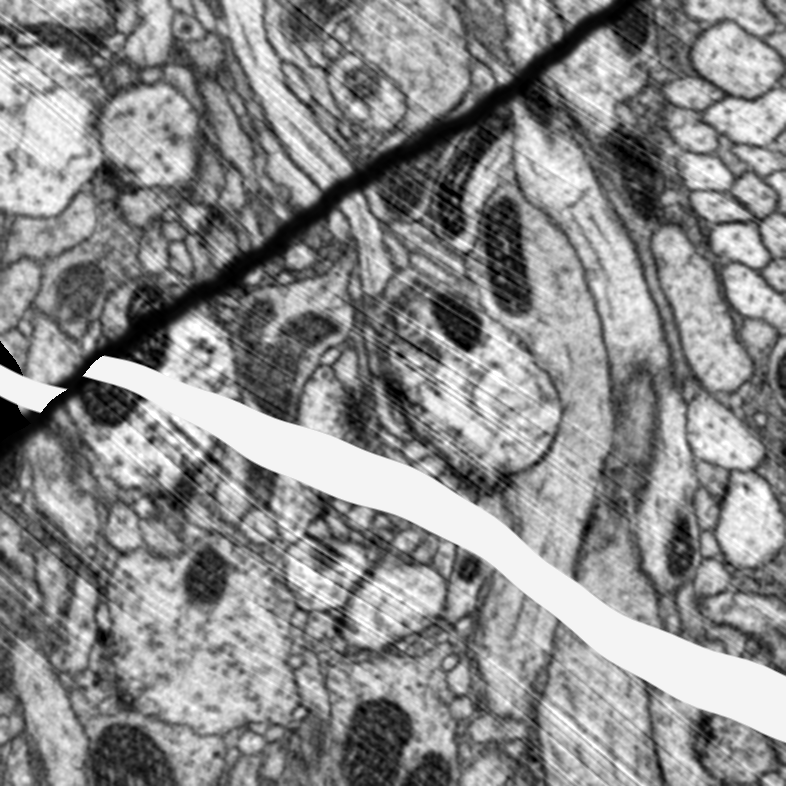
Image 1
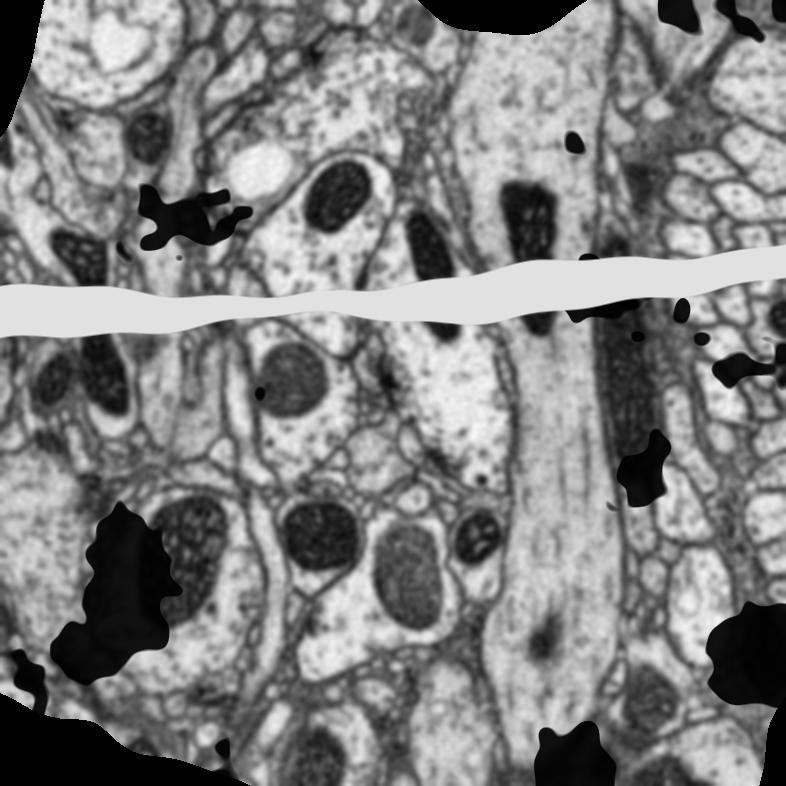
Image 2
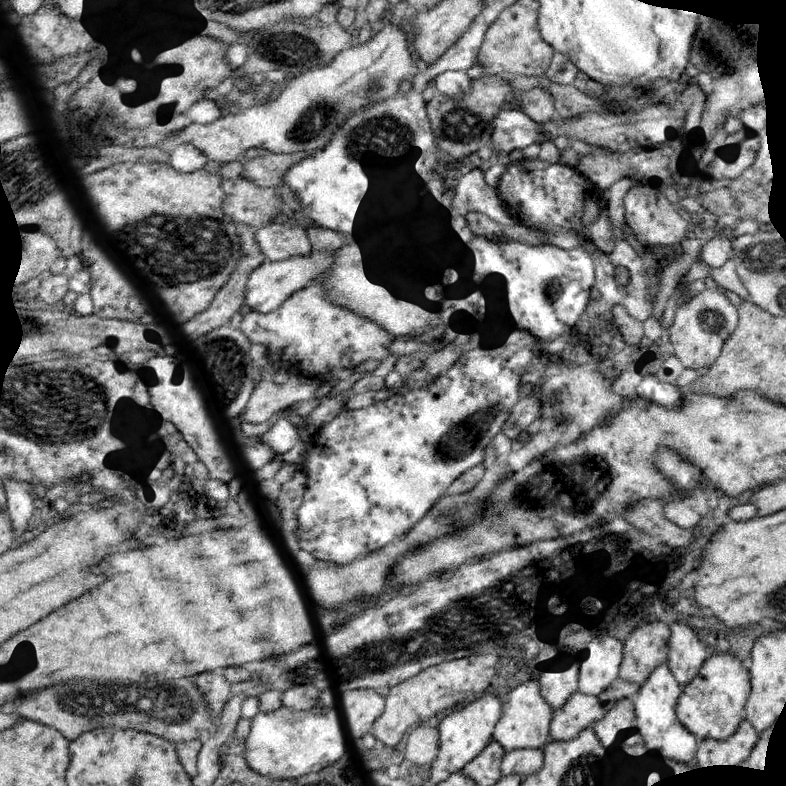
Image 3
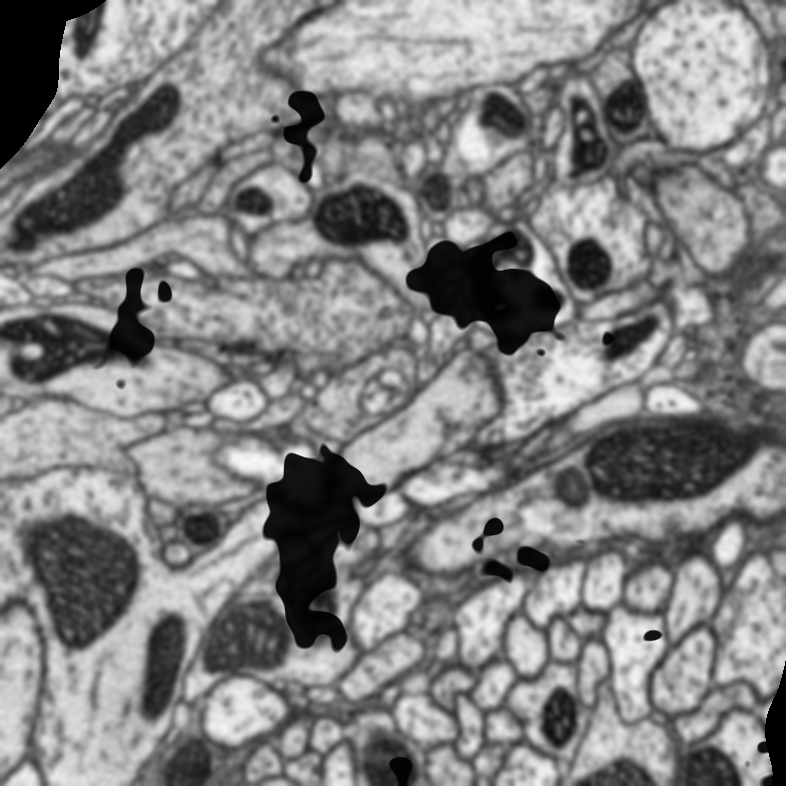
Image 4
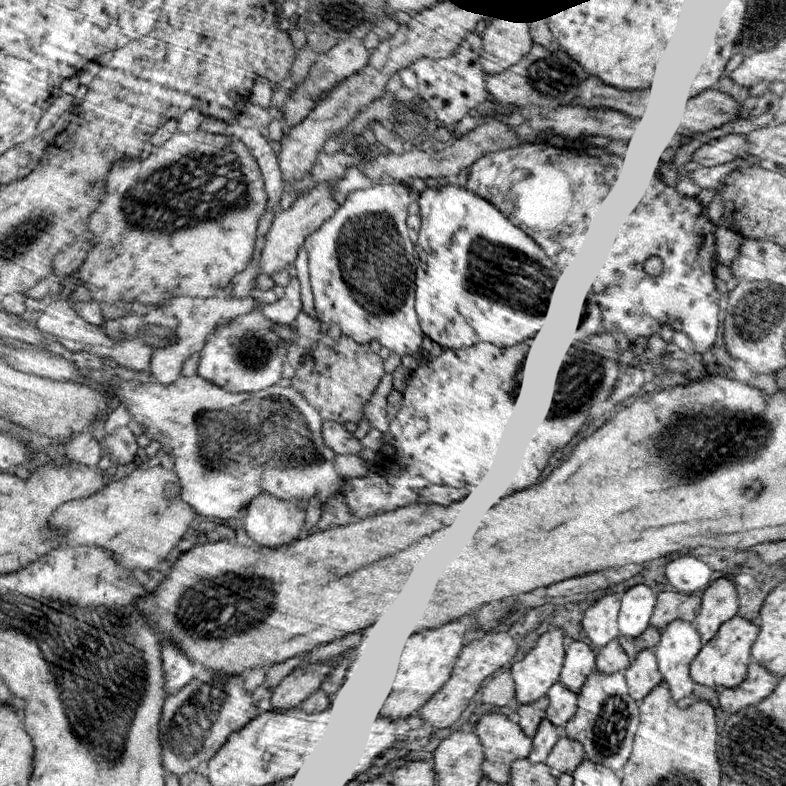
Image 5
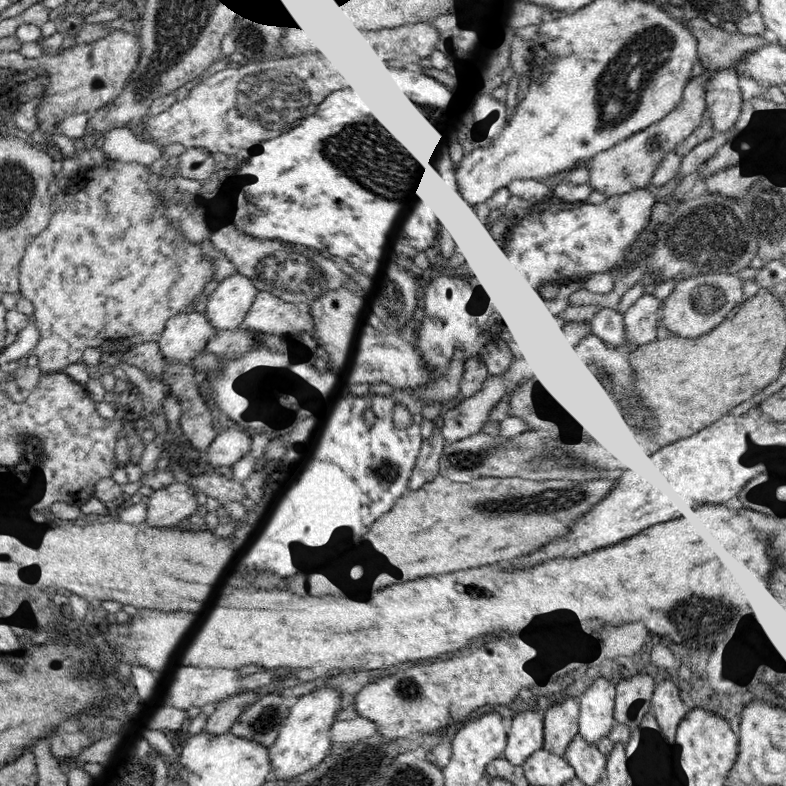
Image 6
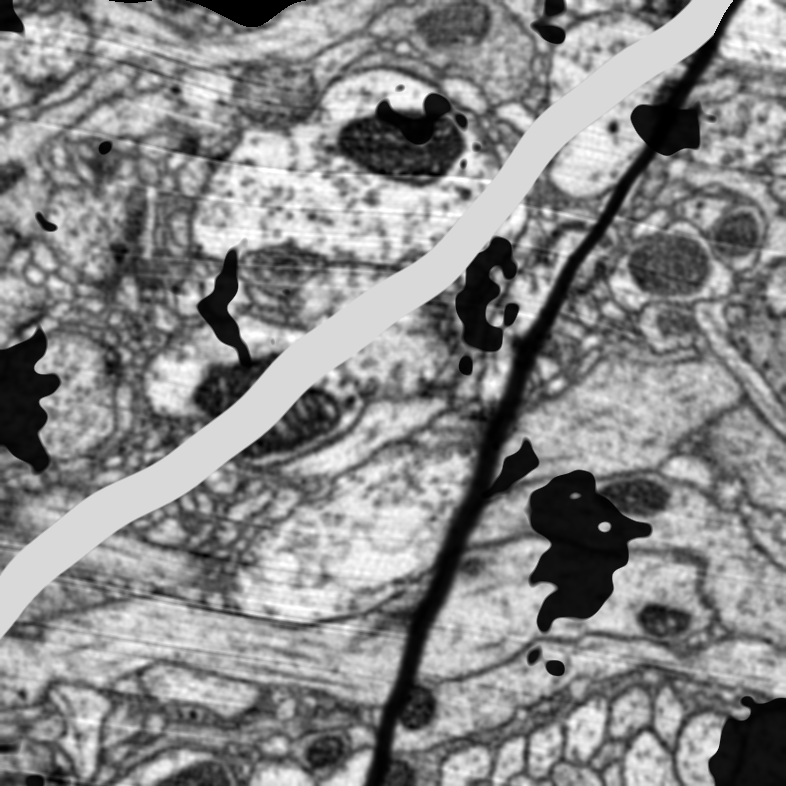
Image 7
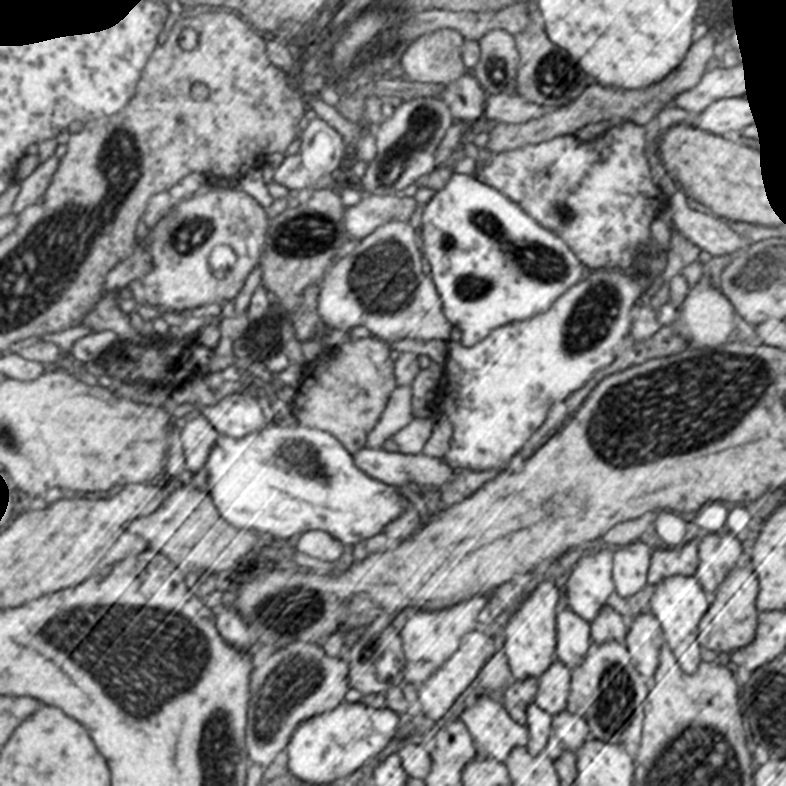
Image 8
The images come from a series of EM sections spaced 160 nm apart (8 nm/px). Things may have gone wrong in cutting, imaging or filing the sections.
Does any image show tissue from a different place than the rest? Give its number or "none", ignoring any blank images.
none

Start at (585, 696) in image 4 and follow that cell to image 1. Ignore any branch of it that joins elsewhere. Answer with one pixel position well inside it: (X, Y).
(762, 161)

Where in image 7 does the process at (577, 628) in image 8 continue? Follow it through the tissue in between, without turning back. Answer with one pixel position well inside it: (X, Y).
(511, 757)

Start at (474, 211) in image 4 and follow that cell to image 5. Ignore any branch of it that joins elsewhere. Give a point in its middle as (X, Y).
(288, 233)

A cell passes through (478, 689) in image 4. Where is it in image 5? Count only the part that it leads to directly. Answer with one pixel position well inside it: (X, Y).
(561, 702)

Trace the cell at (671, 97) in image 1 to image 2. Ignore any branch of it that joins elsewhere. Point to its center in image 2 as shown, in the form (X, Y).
(709, 165)

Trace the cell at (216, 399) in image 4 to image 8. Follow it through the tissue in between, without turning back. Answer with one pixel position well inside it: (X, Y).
(236, 416)

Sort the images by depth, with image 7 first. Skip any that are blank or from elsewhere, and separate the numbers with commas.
7, 6, 1, 3, 2, 5, 8, 4

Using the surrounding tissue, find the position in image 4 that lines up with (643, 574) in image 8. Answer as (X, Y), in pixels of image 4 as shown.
(610, 617)

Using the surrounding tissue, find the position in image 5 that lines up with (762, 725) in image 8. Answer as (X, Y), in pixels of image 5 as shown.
(732, 745)

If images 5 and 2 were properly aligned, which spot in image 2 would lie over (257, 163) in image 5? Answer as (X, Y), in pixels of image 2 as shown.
(175, 478)

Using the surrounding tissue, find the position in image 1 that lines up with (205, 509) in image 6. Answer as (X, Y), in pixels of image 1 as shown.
(462, 586)

